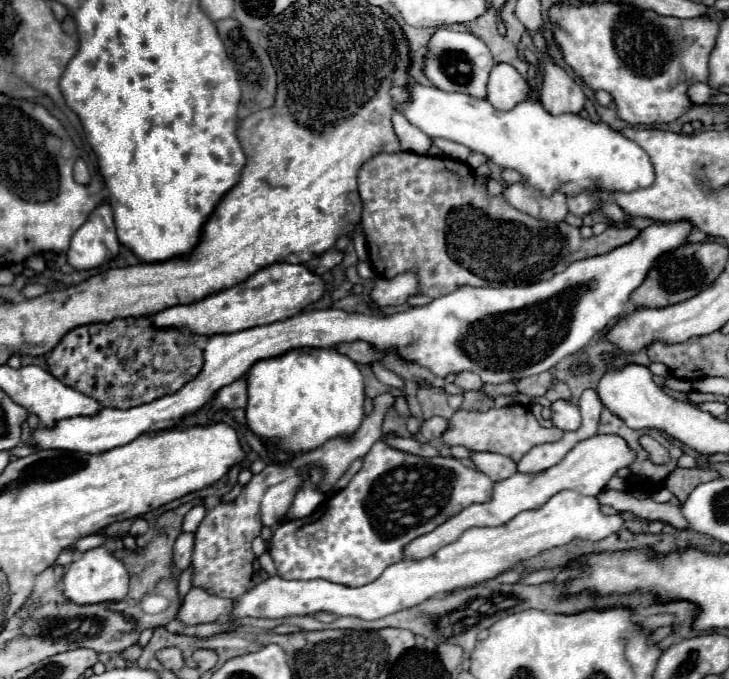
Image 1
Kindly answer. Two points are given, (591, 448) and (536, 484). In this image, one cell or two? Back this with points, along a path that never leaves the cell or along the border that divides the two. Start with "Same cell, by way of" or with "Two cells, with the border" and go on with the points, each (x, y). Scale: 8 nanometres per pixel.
Same cell, by way of (578, 469)

